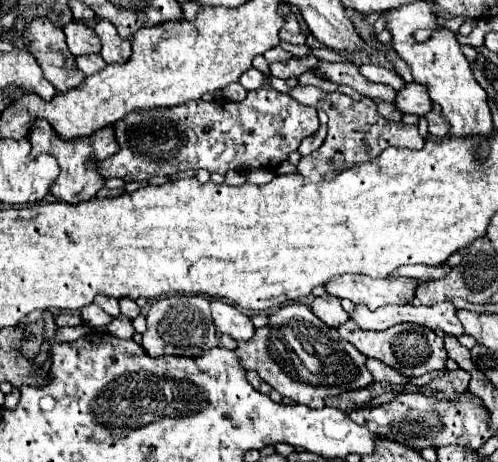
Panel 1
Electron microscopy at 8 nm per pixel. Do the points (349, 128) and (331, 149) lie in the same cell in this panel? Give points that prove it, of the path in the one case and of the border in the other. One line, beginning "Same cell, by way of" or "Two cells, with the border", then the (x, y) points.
Same cell, by way of (340, 138)

